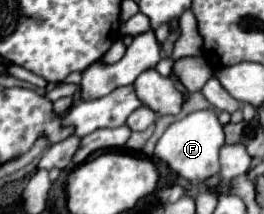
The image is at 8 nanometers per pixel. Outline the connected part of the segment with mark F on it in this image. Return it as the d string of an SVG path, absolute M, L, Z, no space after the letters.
M204 109L204 111L194 111L178 121L174 121L164 135L158 139L154 157L166 161L170 169L184 179L190 179L194 183L202 183L206 177L216 175L220 171L218 165L218 151L224 145L224 131L222 125L218 123L216 111L214 109Z

